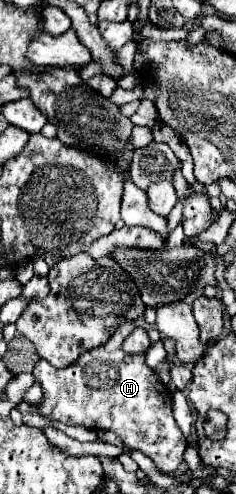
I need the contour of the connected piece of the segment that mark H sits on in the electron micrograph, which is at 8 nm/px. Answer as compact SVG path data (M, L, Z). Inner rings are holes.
M125 322L111 336L107 344L85 352L69 368L53 368L47 360L39 360L33 368L33 376L43 386L43 406L33 408L21 402L17 408L21 414L41 414L53 416L53 420L85 426L89 430L113 430L129 448L143 452L153 458L155 466L165 474L175 472L179 462L183 462L183 452L187 440L177 428L171 412L171 394L165 384L161 384L155 372L147 366L145 356L125 354L121 344L133 332L135 324Z

